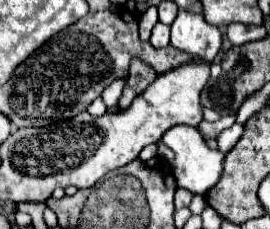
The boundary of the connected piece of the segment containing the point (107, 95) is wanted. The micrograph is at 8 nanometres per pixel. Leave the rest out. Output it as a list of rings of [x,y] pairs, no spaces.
[[[122,79],[122,81],[114,81],[114,83],[110,83],[108,89],[102,93],[102,101],[104,101],[104,105],[106,105],[108,109],[114,109],[114,107],[116,107],[124,83],[126,83],[126,79]]]

